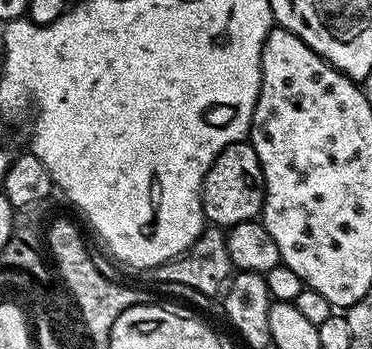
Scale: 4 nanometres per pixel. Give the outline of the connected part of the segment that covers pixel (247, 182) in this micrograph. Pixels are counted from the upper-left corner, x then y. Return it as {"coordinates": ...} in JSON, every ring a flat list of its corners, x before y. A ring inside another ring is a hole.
{"coordinates":[[249,142,229,144,214,157,202,183,202,215,211,225,229,230,234,224,257,221,265,197,266,183,256,150]]}

